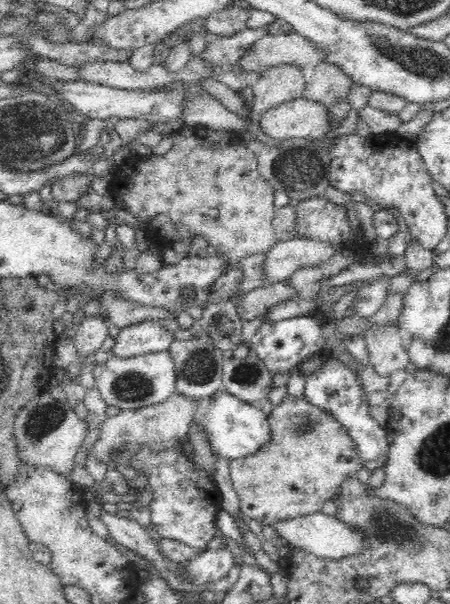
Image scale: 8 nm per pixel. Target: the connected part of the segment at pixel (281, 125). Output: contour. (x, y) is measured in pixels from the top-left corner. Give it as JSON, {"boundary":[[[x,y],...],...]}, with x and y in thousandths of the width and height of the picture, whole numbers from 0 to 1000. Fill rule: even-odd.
{"boundary":[[[671,161],[598,179],[576,210],[591,224],[627,233],[651,227],[716,228],[756,205],[738,202],[722,174]]]}

